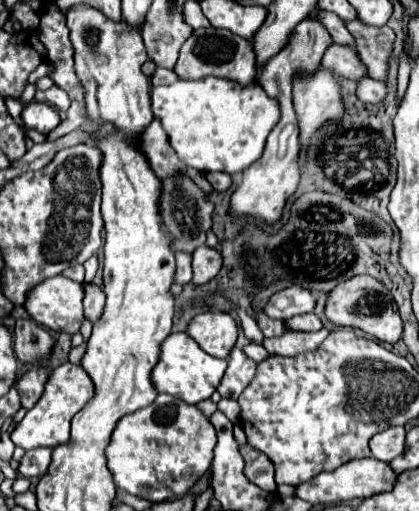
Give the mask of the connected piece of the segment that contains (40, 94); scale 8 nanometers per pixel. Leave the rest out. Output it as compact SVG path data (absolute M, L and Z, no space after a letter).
M51 87L47 91L37 91L35 93L35 101L39 103L49 103L53 107L57 107L59 111L67 111L69 109L69 97L65 91L61 91L59 87Z

